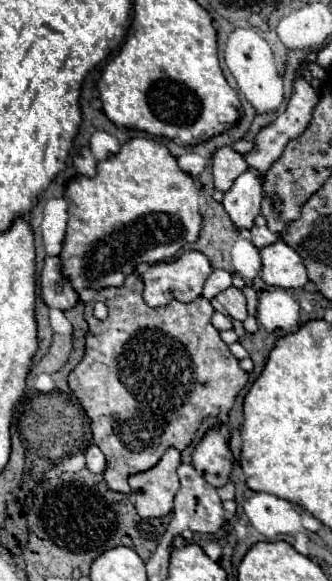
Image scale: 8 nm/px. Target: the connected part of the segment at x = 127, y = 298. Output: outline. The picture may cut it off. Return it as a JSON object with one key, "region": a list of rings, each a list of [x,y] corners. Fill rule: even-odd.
{"region":[[[130,275],[122,287],[102,289],[90,303],[86,303],[86,321],[90,325],[86,355],[68,377],[70,389],[92,421],[90,429],[94,443],[106,455],[108,467],[104,471],[104,481],[118,493],[130,493],[128,475],[152,469],[168,447],[180,451],[186,449],[206,417],[218,417],[224,421],[238,391],[248,383],[248,373],[240,369],[238,359],[228,351],[218,329],[210,323],[214,309],[206,297],[198,297],[192,303],[172,301],[168,307],[152,309],[144,303],[142,289],[142,281],[136,275]],[[96,301],[102,301],[108,307],[108,317],[104,321],[94,317],[92,305]]]}

